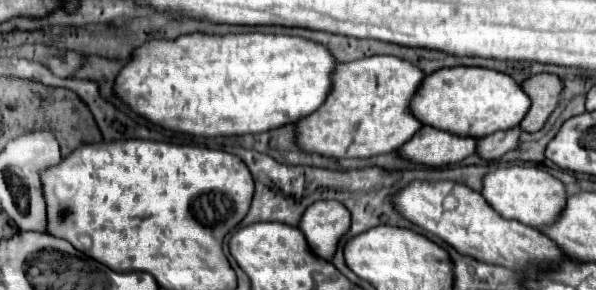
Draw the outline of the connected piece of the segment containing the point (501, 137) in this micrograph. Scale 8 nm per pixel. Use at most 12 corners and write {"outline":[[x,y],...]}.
{"outline":[[520,128],[480,138],[476,152],[496,160],[520,144]]}

